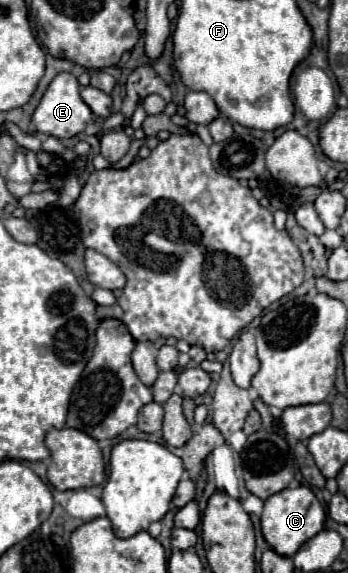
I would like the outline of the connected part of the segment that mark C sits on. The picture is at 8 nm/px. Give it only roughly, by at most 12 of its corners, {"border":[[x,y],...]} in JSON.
{"border":[[306,485],[268,497],[262,535],[292,557],[324,529],[324,509]]}

